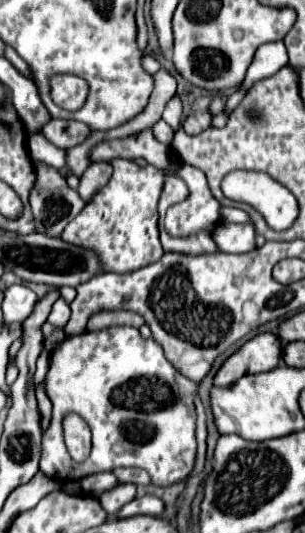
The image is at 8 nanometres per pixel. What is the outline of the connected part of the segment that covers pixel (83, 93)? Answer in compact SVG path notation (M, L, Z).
M53 75L49 85L53 103L67 111L79 111L89 95L87 81L77 75Z

